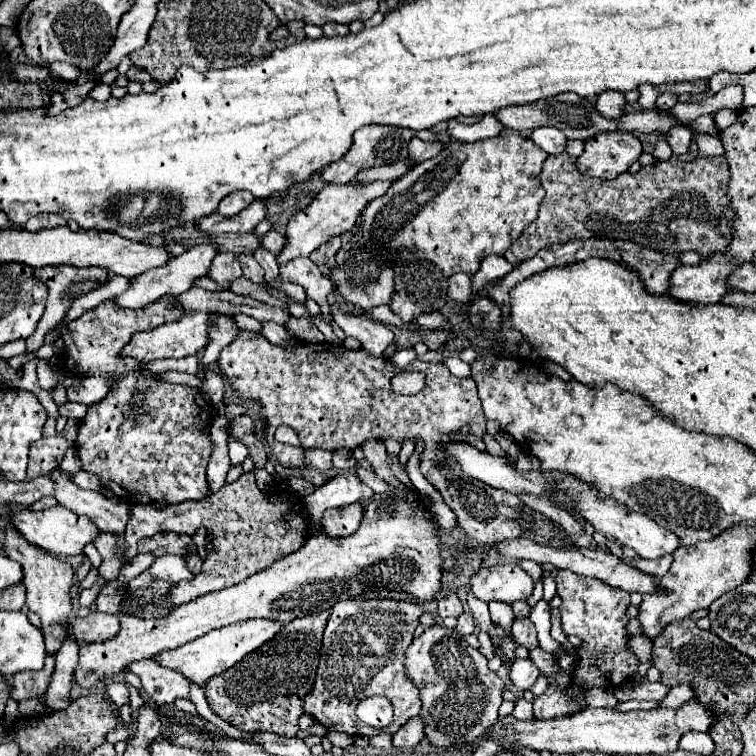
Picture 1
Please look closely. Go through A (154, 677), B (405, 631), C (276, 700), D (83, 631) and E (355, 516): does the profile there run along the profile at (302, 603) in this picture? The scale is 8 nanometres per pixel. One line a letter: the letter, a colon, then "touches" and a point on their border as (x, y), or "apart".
A: touches (138, 660)
B: touches (345, 599)
C: touches (307, 614)
D: touches (111, 637)
E: touches (348, 534)

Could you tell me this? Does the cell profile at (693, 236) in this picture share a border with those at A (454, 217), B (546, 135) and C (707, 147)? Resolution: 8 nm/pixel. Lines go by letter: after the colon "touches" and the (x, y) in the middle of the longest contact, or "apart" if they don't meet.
A: touches (538, 210)
B: touches (557, 153)
C: touches (711, 155)

